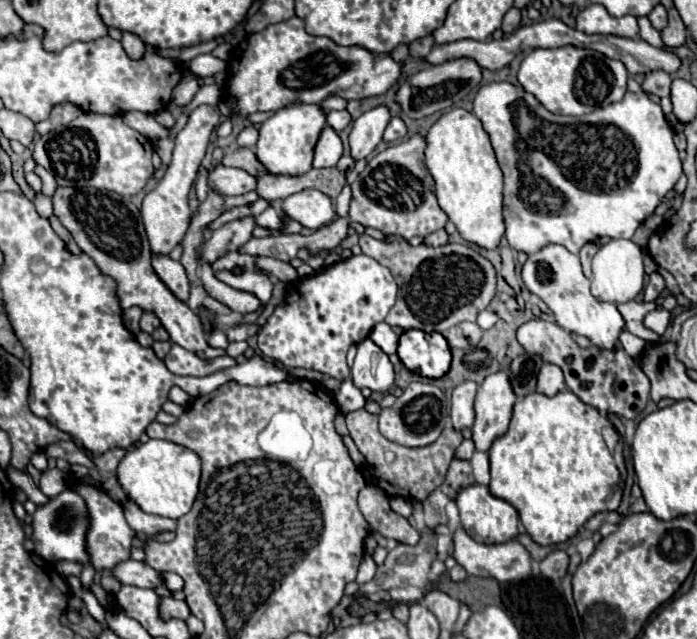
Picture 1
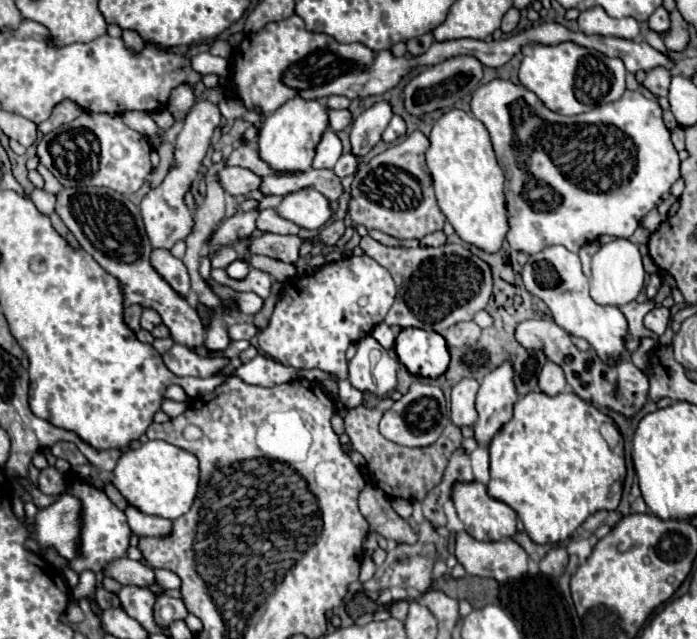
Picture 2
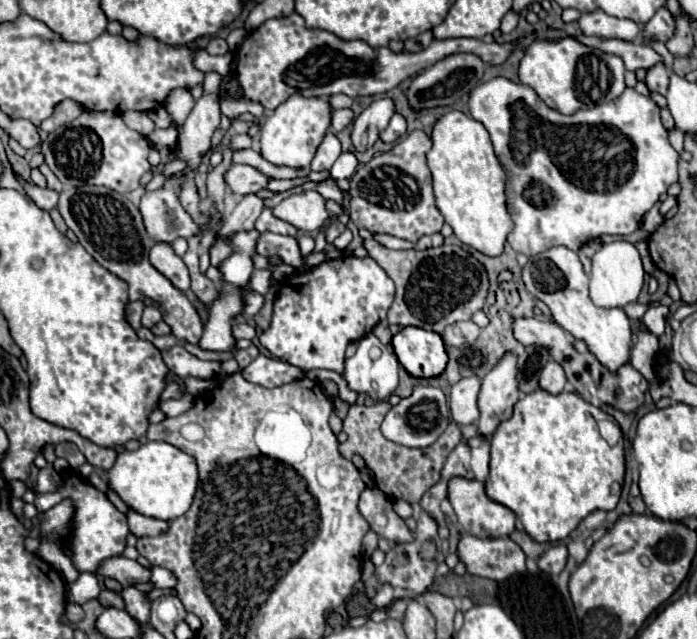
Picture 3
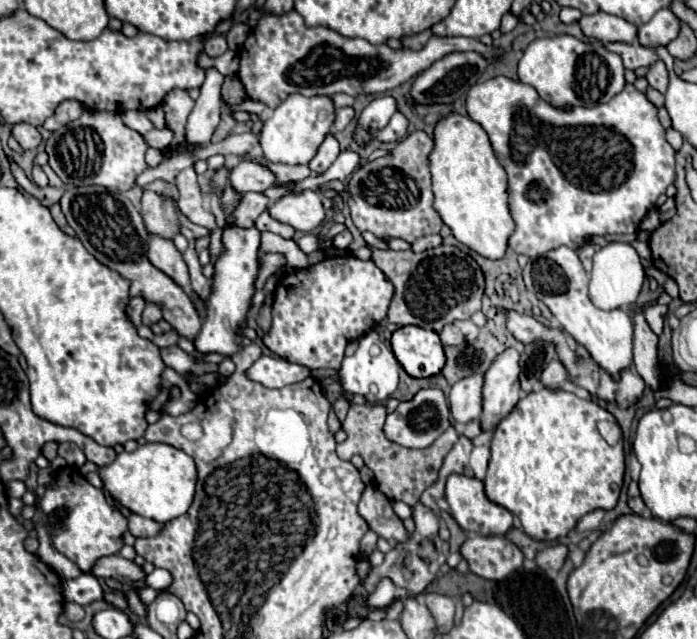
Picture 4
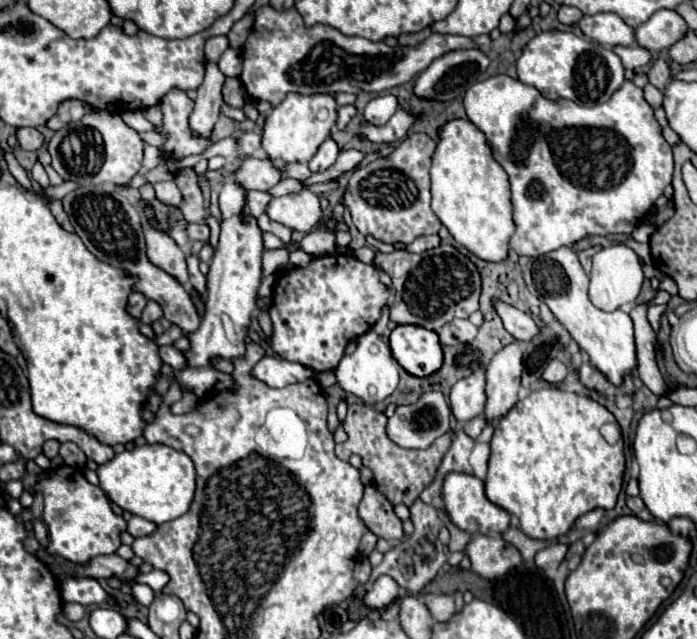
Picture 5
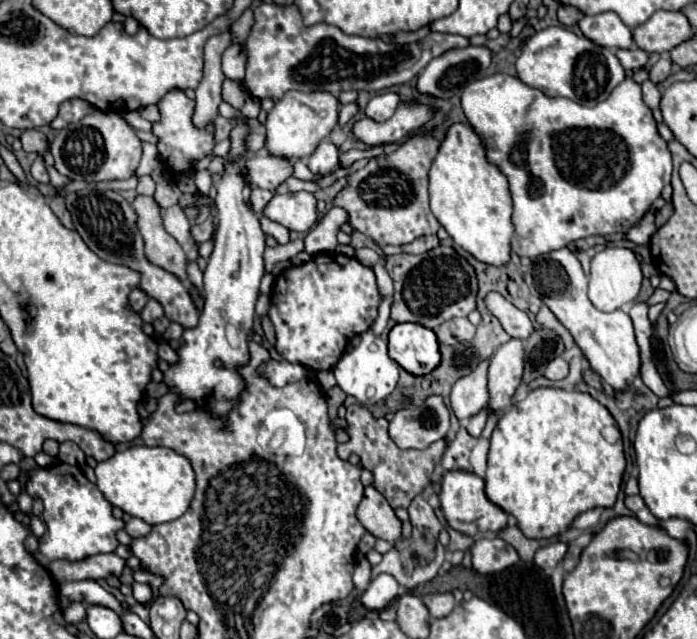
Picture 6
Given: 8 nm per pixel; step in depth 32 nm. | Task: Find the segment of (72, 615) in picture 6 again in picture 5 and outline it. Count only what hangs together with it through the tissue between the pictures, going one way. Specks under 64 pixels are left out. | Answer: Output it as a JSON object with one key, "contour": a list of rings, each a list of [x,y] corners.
{"contour":[[[65,603],[63,614],[70,622],[78,622],[78,620],[82,620],[85,616],[85,607],[78,603]]]}

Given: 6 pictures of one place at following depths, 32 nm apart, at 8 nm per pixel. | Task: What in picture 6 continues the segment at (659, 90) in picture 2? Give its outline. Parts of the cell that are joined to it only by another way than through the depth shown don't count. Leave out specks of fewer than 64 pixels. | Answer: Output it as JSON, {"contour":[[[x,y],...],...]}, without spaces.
{"contour":[[[662,54],[660,60],[650,68],[650,80],[654,84],[660,84],[664,82],[668,76],[670,76],[670,68],[672,68],[672,60],[668,54]]]}

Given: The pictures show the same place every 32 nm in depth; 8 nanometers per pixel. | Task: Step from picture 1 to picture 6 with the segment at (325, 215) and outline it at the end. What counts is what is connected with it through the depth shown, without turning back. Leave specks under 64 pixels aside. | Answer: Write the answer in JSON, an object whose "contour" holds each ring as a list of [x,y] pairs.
{"contour":[[[310,192],[274,196],[264,208],[264,216],[286,226],[288,230],[308,232],[318,224],[318,200]]]}

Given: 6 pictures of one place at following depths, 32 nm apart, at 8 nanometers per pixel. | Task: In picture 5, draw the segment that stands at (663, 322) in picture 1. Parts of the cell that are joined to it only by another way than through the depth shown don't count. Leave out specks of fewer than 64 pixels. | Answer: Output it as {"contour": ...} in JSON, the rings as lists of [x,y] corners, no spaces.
{"contour":[[[648,306],[648,322],[654,328],[654,332],[660,330],[660,318],[666,312],[666,306]]]}

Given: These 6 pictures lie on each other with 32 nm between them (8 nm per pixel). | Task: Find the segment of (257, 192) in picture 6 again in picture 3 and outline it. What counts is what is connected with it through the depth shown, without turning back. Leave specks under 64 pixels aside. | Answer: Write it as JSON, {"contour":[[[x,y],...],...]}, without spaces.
{"contour":[[[246,194],[238,202],[234,212],[224,212],[224,222],[216,234],[224,240],[224,236],[228,236],[228,232],[250,232],[250,230],[254,230],[254,222],[260,216],[262,208],[264,208],[262,198],[258,198],[254,194]]]}

